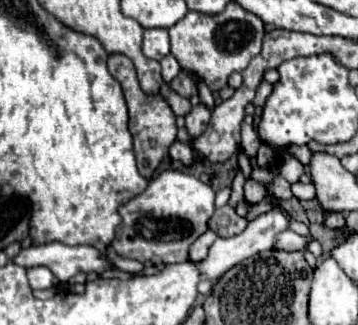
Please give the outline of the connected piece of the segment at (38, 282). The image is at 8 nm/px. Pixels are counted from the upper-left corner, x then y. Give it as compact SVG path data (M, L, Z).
M32 267L28 269L28 281L32 289L50 289L56 287L60 281L48 267Z

